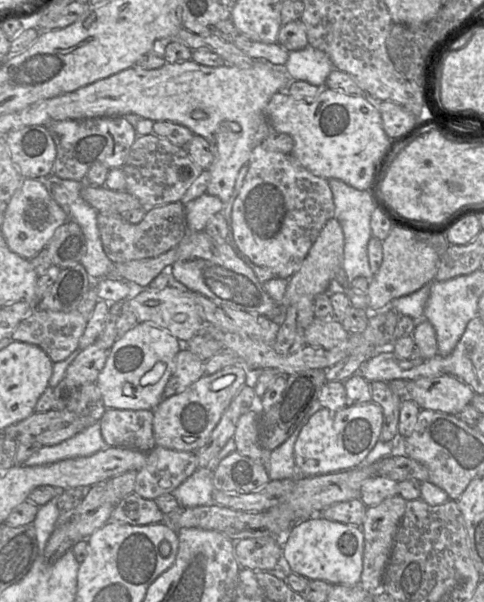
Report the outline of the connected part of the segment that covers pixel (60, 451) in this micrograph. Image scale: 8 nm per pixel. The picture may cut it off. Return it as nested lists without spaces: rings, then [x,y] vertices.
[[[95,422],[82,432],[59,444],[42,446],[23,465],[40,466],[70,458],[87,457],[108,447],[111,446],[105,443],[101,435],[100,423]]]

